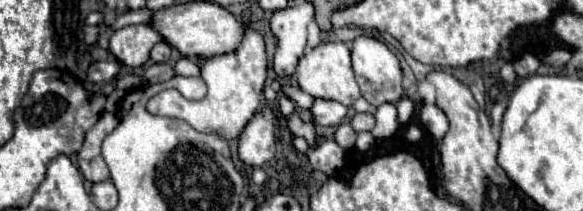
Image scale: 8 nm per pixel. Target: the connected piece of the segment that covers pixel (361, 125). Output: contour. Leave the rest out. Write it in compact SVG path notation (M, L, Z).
M354 113L348 121L350 121L350 125L352 125L352 129L356 133L360 133L360 131L372 131L372 127L376 123L374 115L370 115L370 113Z

